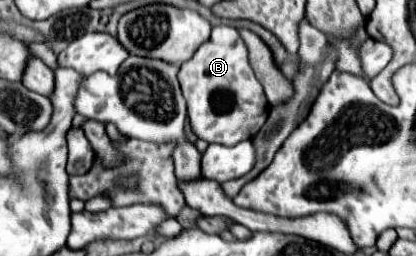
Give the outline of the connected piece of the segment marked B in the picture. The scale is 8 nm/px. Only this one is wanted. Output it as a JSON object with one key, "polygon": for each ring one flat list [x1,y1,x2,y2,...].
{"polygon":[[227,25,215,27,209,41,197,49,189,63,181,65,177,77,187,101,191,129,199,139,231,147,237,141,251,139,263,127,269,101,265,99,263,87,249,65,245,41,237,29]]}

